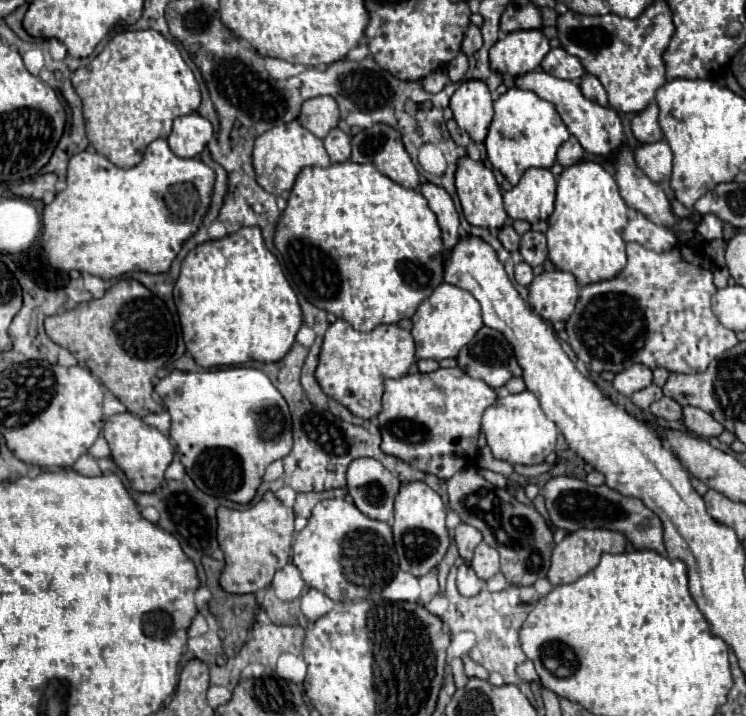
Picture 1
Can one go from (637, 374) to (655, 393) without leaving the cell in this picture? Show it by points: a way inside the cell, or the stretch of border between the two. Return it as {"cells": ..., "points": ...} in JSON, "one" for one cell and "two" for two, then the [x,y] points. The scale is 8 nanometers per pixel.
{"cells":"two","points":[[628,399],[633,394],[635,394],[635,392],[643,390],[643,388],[647,388],[647,386],[650,386],[653,383]]}

